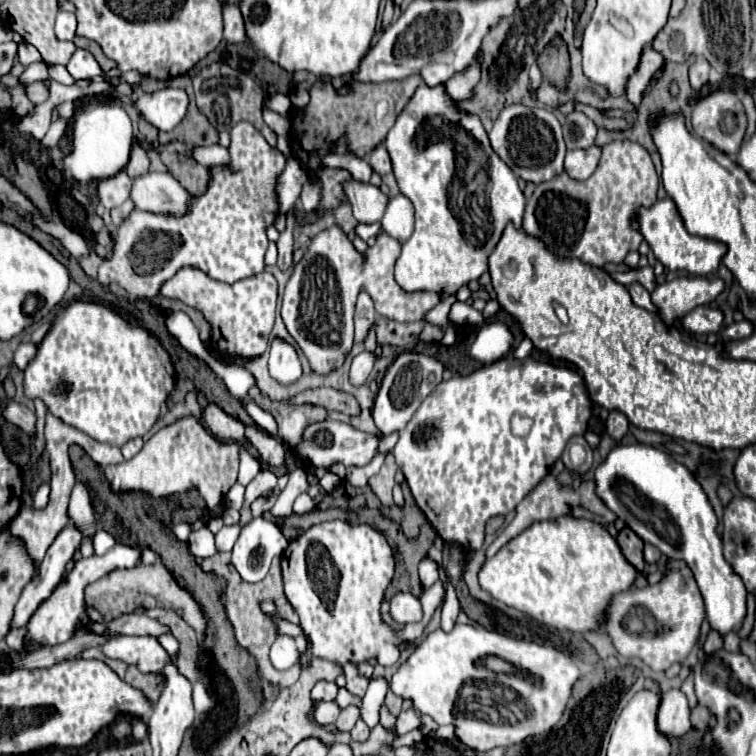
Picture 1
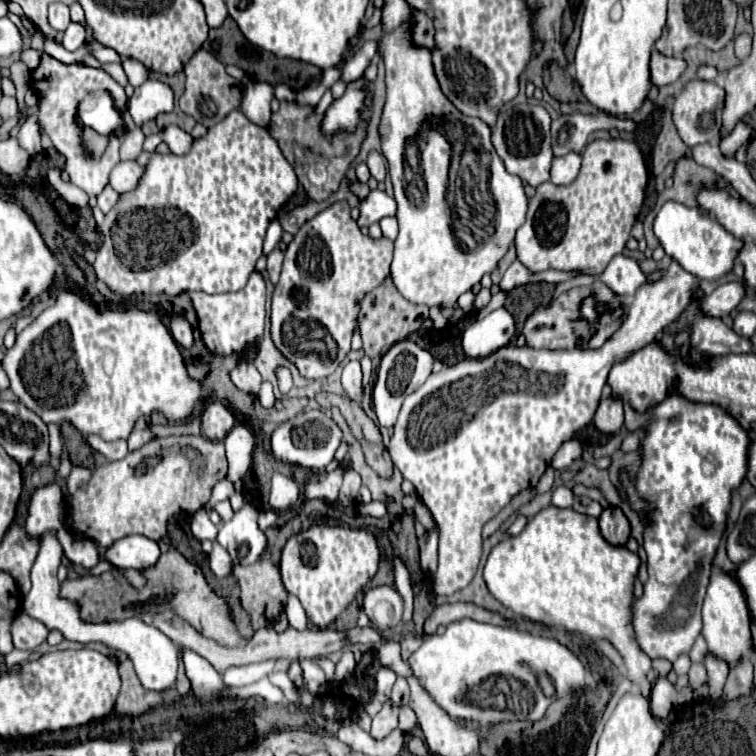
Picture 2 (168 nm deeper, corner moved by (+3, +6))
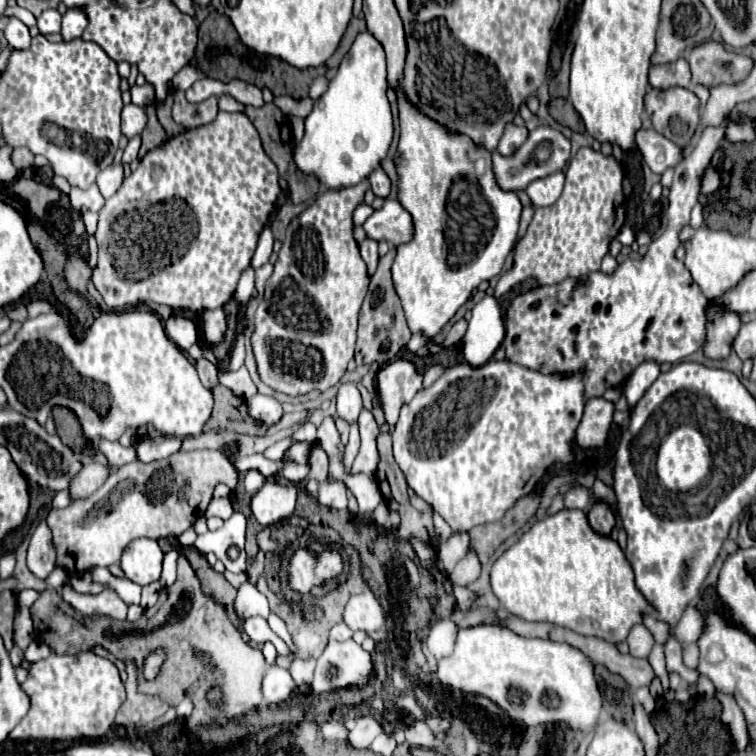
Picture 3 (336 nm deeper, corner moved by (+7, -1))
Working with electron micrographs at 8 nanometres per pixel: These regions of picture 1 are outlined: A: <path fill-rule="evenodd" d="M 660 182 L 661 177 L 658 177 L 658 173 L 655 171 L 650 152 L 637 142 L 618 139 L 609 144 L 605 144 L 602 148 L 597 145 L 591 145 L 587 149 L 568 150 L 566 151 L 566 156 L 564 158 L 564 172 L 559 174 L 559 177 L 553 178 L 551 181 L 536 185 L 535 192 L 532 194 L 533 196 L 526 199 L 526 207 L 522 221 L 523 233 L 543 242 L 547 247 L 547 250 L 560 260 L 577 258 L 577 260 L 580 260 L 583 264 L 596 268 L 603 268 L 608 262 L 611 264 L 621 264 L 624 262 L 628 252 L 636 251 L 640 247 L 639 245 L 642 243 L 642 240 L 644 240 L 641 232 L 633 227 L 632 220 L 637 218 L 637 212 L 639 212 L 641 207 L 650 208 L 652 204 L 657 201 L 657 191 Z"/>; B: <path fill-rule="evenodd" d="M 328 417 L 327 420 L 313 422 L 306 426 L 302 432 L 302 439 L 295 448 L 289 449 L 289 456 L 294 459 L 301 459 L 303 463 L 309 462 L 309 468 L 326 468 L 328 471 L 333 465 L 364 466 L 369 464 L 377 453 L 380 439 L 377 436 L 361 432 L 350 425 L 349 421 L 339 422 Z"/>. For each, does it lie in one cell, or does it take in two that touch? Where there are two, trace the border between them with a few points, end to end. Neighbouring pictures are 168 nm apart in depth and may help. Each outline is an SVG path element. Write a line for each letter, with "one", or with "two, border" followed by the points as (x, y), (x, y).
A: two, border (601, 148), (596, 166), (585, 180), (573, 179), (564, 172)
B: one

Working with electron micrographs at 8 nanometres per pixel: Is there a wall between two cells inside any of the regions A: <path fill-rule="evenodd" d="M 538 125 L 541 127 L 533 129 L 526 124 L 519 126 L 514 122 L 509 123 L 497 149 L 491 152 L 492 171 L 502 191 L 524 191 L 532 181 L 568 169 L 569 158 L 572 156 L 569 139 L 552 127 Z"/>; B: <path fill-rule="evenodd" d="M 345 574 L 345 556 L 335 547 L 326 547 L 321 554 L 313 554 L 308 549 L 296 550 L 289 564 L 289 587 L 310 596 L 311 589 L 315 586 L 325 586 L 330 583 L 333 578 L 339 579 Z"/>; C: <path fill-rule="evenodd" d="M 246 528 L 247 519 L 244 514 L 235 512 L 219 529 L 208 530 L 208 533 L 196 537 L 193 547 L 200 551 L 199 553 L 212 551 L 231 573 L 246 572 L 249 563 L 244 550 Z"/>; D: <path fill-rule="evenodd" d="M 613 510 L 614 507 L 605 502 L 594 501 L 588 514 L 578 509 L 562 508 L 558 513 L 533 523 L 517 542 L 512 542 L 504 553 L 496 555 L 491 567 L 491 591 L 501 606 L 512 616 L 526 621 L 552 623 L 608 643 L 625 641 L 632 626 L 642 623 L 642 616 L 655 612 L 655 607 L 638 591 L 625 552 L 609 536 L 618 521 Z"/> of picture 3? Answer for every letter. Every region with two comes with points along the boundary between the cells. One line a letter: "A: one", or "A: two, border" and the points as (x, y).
A: two, border (530, 128), (523, 143), (512, 154), (505, 155), (494, 150)
B: one
C: one
D: two, border (587, 514), (587, 521), (591, 527), (601, 534), (608, 535)

